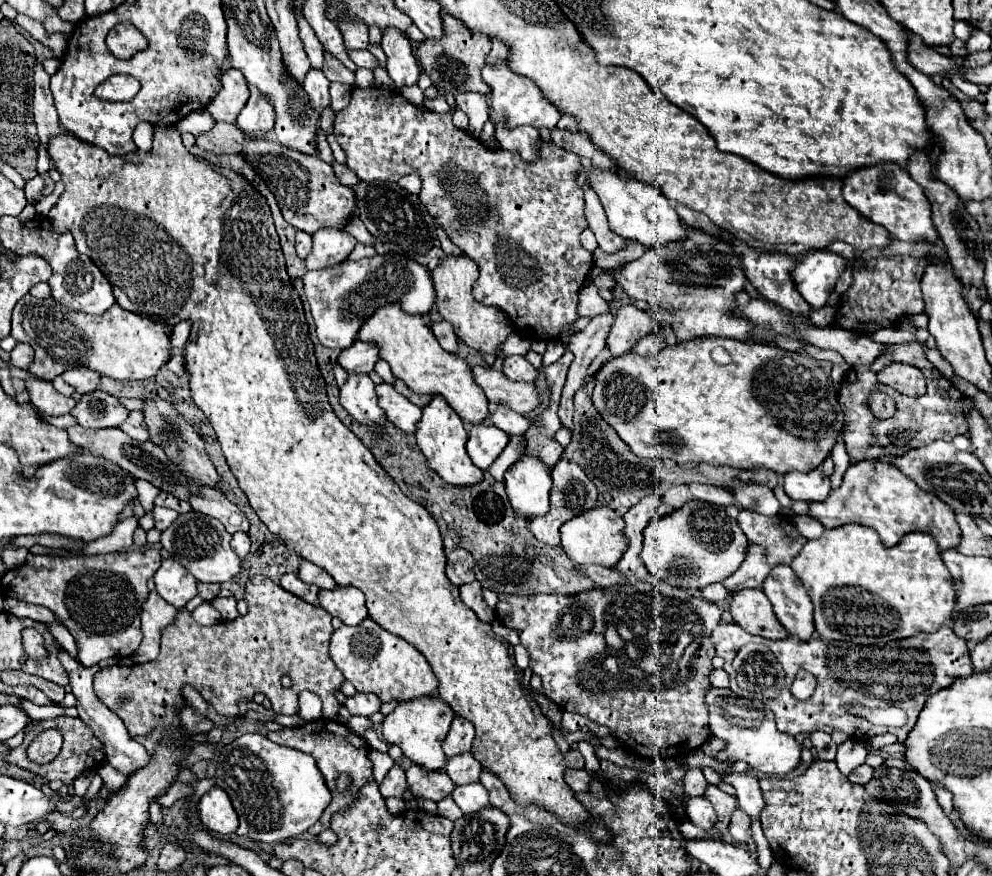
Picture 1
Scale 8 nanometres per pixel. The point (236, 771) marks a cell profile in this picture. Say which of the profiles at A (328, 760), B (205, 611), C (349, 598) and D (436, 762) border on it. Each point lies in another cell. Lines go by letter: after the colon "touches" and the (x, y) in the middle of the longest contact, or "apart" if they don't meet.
A: touches (305, 753)
B: apart
C: apart
D: apart

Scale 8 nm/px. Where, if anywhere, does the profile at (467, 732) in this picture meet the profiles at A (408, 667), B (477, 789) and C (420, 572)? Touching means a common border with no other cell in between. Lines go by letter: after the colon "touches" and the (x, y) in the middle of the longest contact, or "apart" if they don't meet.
A: apart
B: apart
C: touches (473, 727)

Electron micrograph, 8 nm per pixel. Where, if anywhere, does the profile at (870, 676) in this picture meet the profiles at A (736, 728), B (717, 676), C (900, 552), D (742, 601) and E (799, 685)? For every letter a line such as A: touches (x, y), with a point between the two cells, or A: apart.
A: touches (774, 720)
B: touches (728, 677)
C: touches (843, 641)
D: touches (740, 627)
E: touches (794, 679)

